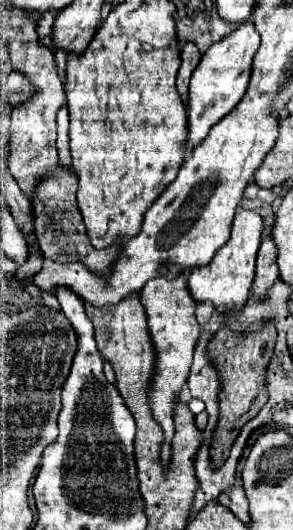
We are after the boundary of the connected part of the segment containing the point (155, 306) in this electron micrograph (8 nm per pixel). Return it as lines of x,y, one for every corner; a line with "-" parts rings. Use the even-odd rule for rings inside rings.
160,267
160,273
150,279
142,291
140,291
140,301
146,309
148,315
148,329
150,337
154,341
156,349
156,375
152,377
152,393
150,393
150,409
154,419
162,425
166,441
162,445
162,461
164,467
170,459
170,441
174,435
174,425
172,425
172,405
178,399
180,387
188,379
188,371
192,365
192,353
200,337
200,325
196,323
194,309
196,301
192,301
192,295
188,293
188,283
186,275
180,273
174,279
168,279
168,267

